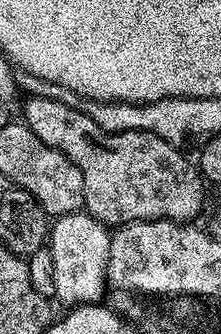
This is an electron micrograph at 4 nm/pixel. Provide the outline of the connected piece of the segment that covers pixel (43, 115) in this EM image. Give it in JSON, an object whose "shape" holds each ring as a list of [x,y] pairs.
{"shape":[[[39,97],[25,98],[26,106],[22,109],[21,120],[30,128],[32,135],[36,135],[36,139],[40,139],[40,143],[44,143],[48,147],[52,147],[56,151],[60,151],[68,159],[72,159],[72,163],[76,163],[76,167],[80,167],[80,175],[84,175],[84,209],[91,217],[101,221],[107,227],[117,227],[119,225],[127,225],[133,221],[180,221],[190,223],[195,220],[194,216],[202,209],[202,185],[204,186],[204,178],[193,164],[186,162],[186,157],[182,154],[183,150],[179,146],[168,143],[164,139],[160,139],[160,135],[149,133],[148,131],[120,131],[119,133],[109,133],[100,127],[96,127],[96,123],[92,123],[92,119],[88,119],[88,115],[84,115],[80,111],[76,111],[74,107],[64,107],[64,103],[56,103],[56,99],[40,99]]]}

